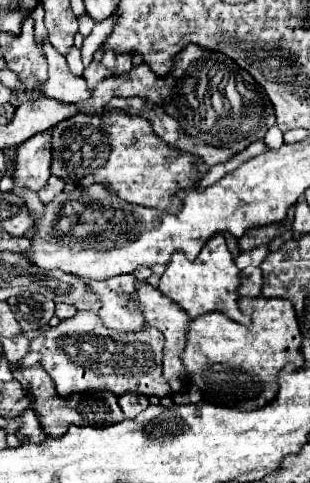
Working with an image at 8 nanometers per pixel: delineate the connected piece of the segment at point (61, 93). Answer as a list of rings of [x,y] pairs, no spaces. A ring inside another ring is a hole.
[[[45,39],[43,53],[49,61],[49,77],[45,81],[45,95],[53,97],[61,103],[77,103],[89,99],[89,91],[83,77],[77,77],[69,71],[65,57]]]

